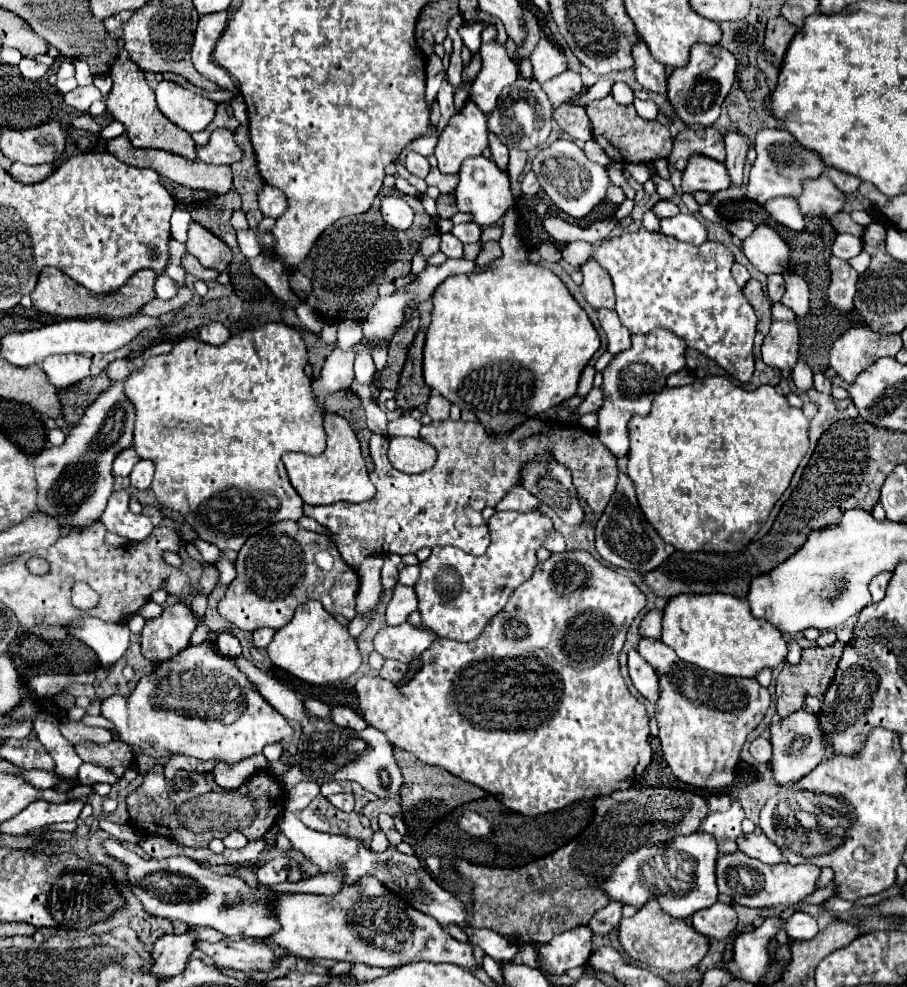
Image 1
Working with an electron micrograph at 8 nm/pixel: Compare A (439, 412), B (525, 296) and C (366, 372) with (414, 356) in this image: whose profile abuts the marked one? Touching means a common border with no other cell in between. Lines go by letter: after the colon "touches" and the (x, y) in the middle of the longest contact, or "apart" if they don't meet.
A: touches (428, 399)
B: touches (421, 364)
C: apart

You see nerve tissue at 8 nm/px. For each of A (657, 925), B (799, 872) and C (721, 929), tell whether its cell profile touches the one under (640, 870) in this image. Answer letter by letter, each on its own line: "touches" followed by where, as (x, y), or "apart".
A: touches (663, 908)
B: touches (715, 874)
C: touches (703, 908)

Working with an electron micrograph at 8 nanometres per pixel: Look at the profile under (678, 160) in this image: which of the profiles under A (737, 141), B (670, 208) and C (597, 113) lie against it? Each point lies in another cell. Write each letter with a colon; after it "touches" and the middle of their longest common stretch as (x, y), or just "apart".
A: touches (724, 148)
B: apart
C: touches (671, 149)

